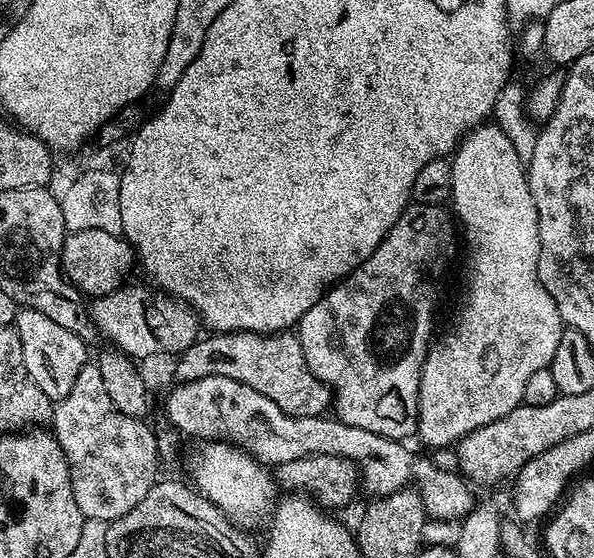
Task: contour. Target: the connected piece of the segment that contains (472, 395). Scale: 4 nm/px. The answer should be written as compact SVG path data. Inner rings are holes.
M482 124L466 137L465 141L457 147L451 158L453 164L453 197L451 199L451 210L456 221L465 229L465 242L469 245L469 271L465 274L465 303L453 322L453 327L445 335L438 337L432 343L425 357L423 372L421 373L421 400L419 402L420 414L417 421L418 439L429 445L429 448L452 447L461 441L463 436L475 432L475 428L483 428L483 424L491 424L503 416L510 414L514 408L522 405L523 388L527 388L527 380L533 373L546 369L555 356L555 348L559 348L563 323L559 316L559 308L555 300L543 288L543 284L537 275L539 264L539 220L535 200L531 200L531 188L529 187L529 176L526 163L519 160L519 152L515 152L515 144L507 138L507 132L503 132L496 124Z

